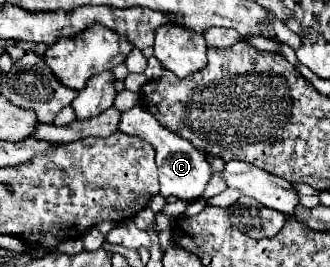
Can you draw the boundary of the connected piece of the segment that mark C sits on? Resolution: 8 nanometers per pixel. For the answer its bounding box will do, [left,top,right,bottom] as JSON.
[118,105,212,203]

